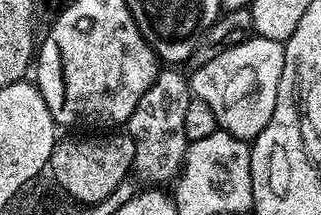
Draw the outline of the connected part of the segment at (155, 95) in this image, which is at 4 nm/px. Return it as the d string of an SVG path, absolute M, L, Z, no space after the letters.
M158 70L151 89L139 97L139 105L135 105L135 113L131 113L127 124L127 134L134 139L136 147L132 170L149 185L165 185L168 179L169 182L176 180L189 150L190 142L185 136L183 121L191 98L191 83L177 71L180 70Z

